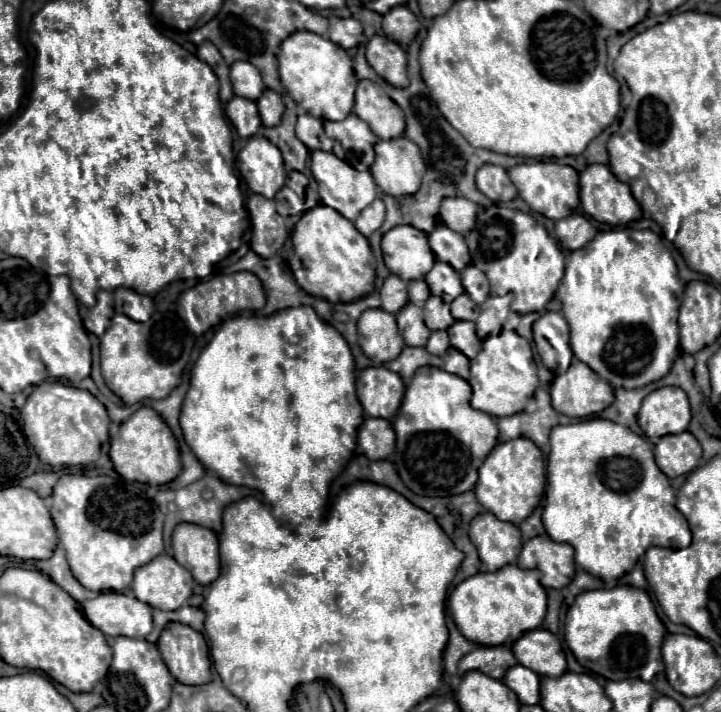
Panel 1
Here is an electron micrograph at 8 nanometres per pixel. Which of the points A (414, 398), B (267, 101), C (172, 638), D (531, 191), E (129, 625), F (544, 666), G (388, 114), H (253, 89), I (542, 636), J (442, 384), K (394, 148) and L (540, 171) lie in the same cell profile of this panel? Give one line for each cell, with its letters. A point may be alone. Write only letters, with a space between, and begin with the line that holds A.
A J
B
C
D L
E
F I
G
H
K

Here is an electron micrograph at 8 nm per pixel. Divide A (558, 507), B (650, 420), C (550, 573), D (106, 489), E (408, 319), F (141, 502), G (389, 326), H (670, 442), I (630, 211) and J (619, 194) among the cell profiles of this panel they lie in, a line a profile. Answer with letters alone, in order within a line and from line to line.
A
B
C
D F
E
G
H
I J

